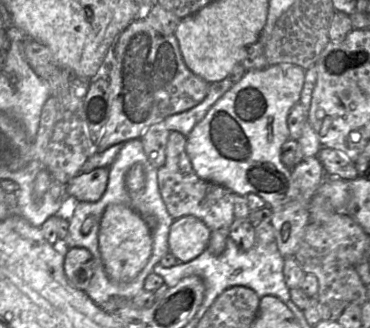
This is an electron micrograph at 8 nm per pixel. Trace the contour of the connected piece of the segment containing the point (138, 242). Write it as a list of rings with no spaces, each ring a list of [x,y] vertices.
[[[110,204],[105,208],[100,220],[98,247],[111,281],[126,283],[133,280],[147,264],[152,246],[152,231],[139,214],[124,204]]]

